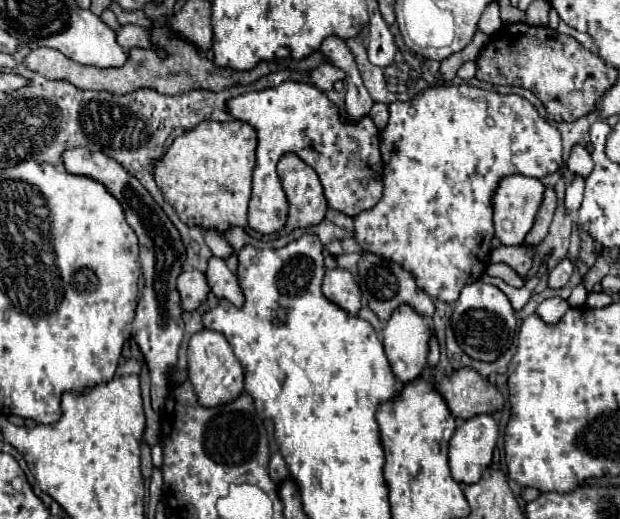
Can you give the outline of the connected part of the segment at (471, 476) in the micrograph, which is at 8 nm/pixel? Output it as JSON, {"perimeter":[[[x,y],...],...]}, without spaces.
{"perimeter":[[[489,414],[469,418],[457,428],[449,442],[449,466],[459,484],[479,482],[483,470],[491,464],[498,436],[497,422]]]}

